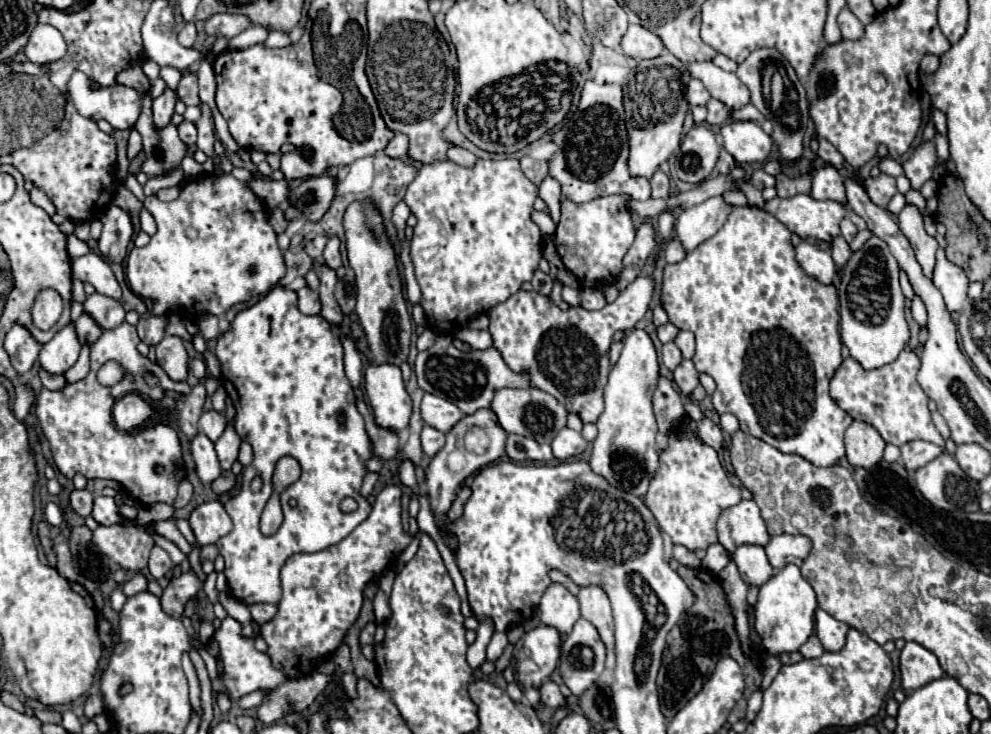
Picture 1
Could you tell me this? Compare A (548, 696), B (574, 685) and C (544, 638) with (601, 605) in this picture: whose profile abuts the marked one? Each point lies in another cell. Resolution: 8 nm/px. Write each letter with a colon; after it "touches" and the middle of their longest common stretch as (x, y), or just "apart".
A: apart
B: touches (599, 638)
C: apart

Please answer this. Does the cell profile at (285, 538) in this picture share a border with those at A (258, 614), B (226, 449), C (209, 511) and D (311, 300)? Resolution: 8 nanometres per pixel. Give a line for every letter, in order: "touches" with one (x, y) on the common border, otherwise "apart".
A: touches (263, 602)
B: touches (236, 431)
C: touches (231, 522)
D: touches (300, 310)

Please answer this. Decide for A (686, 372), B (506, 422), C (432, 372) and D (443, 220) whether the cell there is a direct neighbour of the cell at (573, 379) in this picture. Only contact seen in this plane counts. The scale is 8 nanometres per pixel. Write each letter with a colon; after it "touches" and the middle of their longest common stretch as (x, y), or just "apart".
A: apart
B: touches (552, 395)
C: touches (509, 367)
D: touches (502, 300)

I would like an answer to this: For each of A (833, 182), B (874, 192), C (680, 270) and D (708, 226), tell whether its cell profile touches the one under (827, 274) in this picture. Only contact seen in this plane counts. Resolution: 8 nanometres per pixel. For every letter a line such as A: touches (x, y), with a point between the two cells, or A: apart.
A: apart
B: apart
C: touches (807, 272)
D: apart

